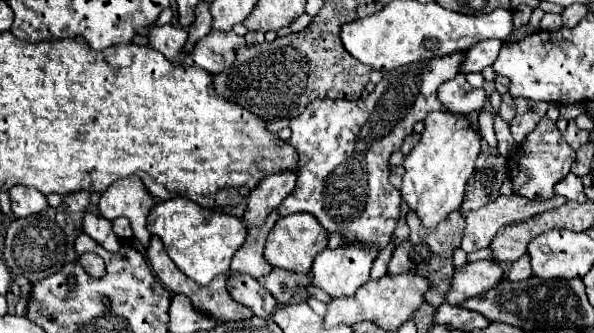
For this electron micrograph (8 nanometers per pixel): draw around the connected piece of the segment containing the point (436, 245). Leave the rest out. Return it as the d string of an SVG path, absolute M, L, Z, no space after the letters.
M409 212L405 216L407 226L409 226L409 236L395 248L389 268L389 274L417 274L417 276L425 276L431 282L431 288L426 292L425 300L437 309L445 302L445 292L451 286L451 276L453 276L453 250L461 246L461 232L465 228L465 220L459 212L451 212L451 216L447 216L447 220L443 220L443 224L437 224L435 228L423 228L423 224L419 224L419 216L415 216L415 212Z

